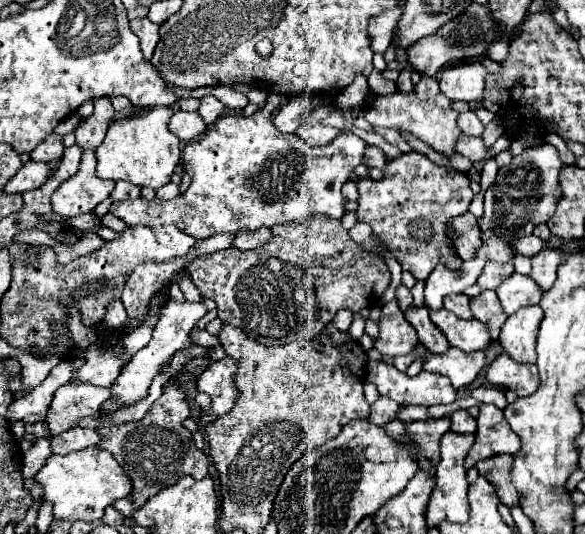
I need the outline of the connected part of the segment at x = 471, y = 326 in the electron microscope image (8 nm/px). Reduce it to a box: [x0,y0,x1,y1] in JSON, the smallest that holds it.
[430,308,492,352]

